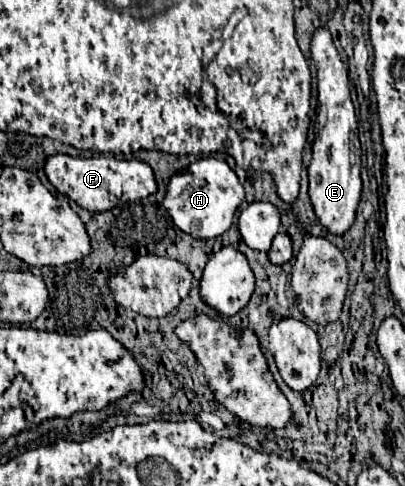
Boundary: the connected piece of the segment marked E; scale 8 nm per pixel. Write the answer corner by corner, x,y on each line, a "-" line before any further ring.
321,27
315,31
311,41
311,57
317,68
317,90
319,109
325,107
325,123
315,133
313,143
313,159
309,169
309,197
311,207
319,219
319,223
331,233
343,237
357,213
357,205
361,201
361,171
355,167
351,160
361,160
361,145
358,138
358,118
353,109
351,93
349,93
350,82
347,71
339,59
339,53
333,45
331,33

